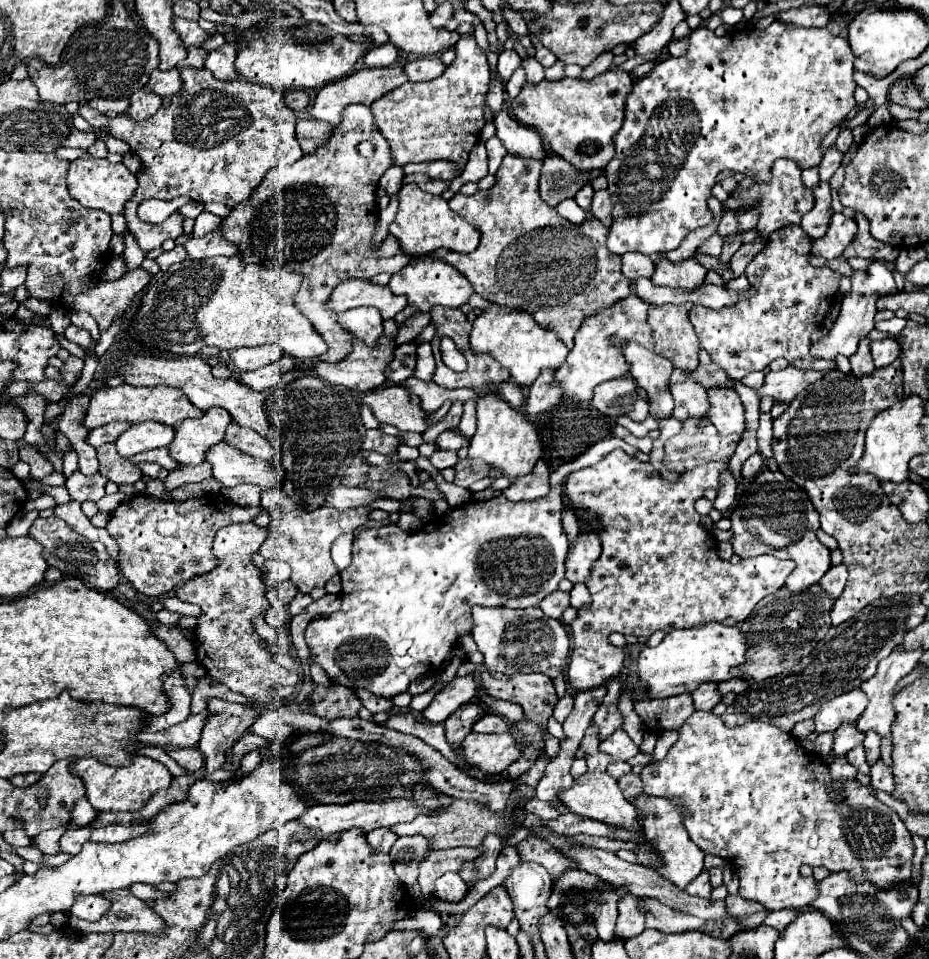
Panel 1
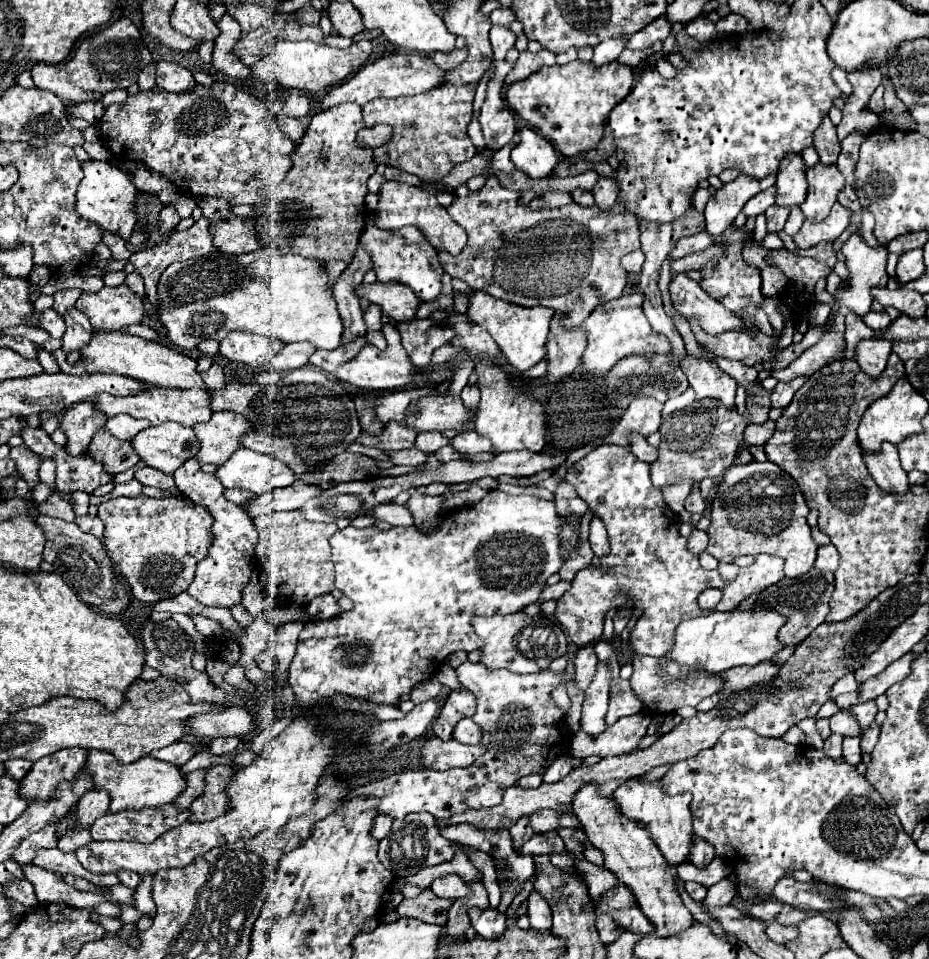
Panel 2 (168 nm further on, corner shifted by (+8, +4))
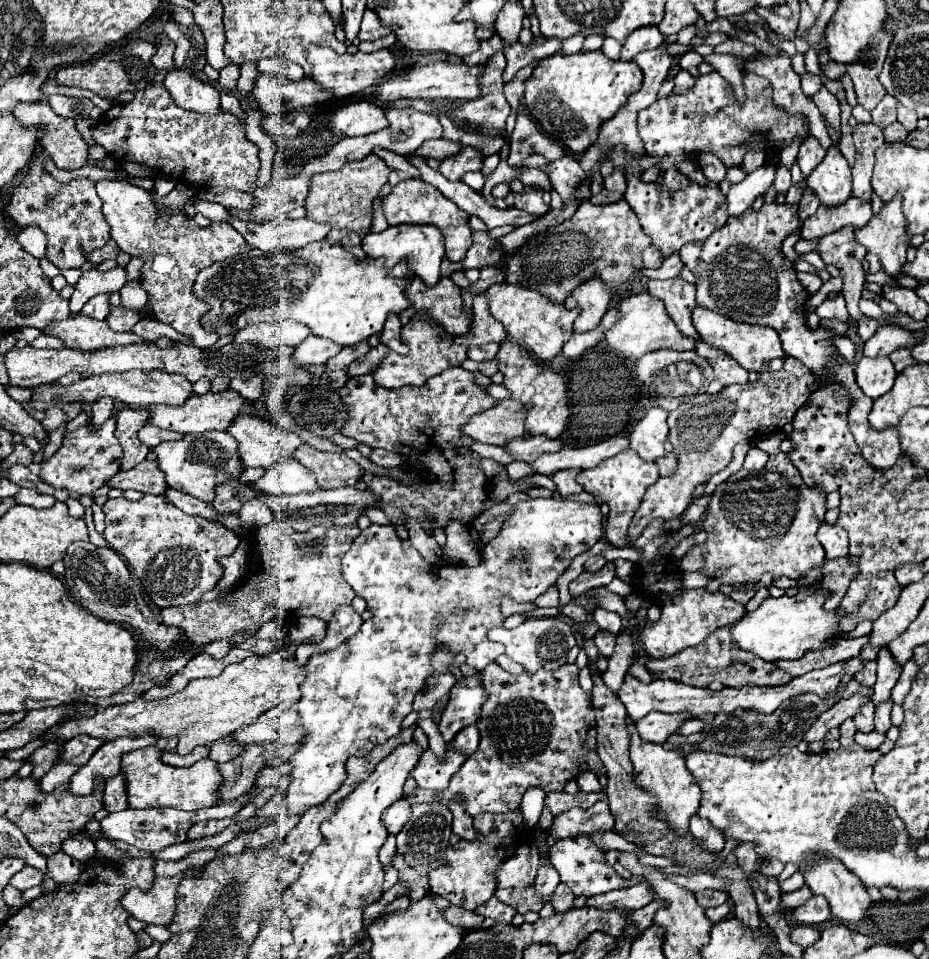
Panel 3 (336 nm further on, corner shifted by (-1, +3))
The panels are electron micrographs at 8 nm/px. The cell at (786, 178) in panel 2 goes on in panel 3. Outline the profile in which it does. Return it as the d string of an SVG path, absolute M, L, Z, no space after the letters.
M808 137L800 145L800 151L798 151L798 157L796 157L796 163L802 169L802 175L808 177L814 171L814 165L818 165L824 155L826 155L826 151L820 147L820 143L814 137Z

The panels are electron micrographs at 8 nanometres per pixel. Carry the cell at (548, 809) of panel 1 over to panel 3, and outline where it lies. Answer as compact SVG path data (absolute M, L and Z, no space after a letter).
M598 801L590 809L574 807L566 813L556 815L548 833L556 839L562 839L574 835L592 835L596 831L612 831L612 829L614 829L614 817L610 815L608 803Z

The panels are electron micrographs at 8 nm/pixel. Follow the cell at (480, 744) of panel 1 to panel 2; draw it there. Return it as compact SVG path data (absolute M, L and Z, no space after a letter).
M433 736L421 746L421 768L429 770L449 770L449 768L465 768L471 766L481 754L485 752L485 746L475 744L467 746L457 740L443 742L441 738Z

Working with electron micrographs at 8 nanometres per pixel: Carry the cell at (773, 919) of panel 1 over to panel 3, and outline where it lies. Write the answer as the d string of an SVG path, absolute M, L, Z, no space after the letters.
M810 897L804 905L794 909L794 919L800 925L810 925L810 927L820 927L830 919L830 907L824 897Z

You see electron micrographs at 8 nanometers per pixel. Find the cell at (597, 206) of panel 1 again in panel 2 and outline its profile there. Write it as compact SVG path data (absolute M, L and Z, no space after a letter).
M601 178L593 188L593 196L599 208L611 208L617 200L617 194L619 194L619 182L615 178Z

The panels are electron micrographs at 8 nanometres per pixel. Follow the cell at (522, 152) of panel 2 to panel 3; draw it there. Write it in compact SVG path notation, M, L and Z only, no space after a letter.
M566 155L548 165L548 177L550 177L552 189L558 191L562 199L566 199L574 193L574 187L578 185L578 181L582 181L584 171L580 169L574 155Z

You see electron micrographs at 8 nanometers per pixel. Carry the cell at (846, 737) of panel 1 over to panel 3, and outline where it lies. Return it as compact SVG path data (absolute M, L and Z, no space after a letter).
M872 703L862 705L862 709L854 715L854 725L862 733L874 731L874 705Z

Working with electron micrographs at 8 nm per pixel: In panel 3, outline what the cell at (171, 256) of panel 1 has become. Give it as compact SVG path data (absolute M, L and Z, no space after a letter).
M102 179L96 183L96 191L102 199L102 213L110 225L112 239L128 255L144 257L140 283L150 295L152 315L158 321L172 325L176 331L190 335L196 347L210 347L216 343L218 335L200 325L200 317L208 311L208 305L190 297L190 289L196 273L206 265L250 251L246 239L232 225L220 221L212 221L208 227L198 227L178 211L172 215L158 215L150 193L124 179Z

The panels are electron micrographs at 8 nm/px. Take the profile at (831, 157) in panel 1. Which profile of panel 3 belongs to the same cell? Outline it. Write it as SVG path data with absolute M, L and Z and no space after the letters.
M822 87L812 99L814 99L814 103L818 105L820 113L824 113L826 123L828 123L832 129L840 131L840 105L838 105L838 99L836 99L826 87Z

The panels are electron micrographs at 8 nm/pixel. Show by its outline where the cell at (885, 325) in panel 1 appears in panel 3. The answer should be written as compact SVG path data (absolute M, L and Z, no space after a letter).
M862 299L860 301L860 311L866 315L866 317L872 317L872 319L882 319L886 317L886 313L878 307L878 303L870 301L870 299Z

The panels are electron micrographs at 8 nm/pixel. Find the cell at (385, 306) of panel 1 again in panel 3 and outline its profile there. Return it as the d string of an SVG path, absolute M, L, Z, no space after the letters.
M414 277L406 289L406 297L410 299L416 313L428 315L436 325L442 325L446 333L468 333L472 315L462 311L460 287L456 287L448 277L442 277L442 281L438 281L434 287L426 287L418 277Z

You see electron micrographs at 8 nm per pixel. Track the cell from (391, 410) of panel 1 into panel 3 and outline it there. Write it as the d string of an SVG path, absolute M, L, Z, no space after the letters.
M500 399L486 413L476 413L462 427L462 433L474 441L504 445L510 439L516 439L524 431L524 405L512 399Z

